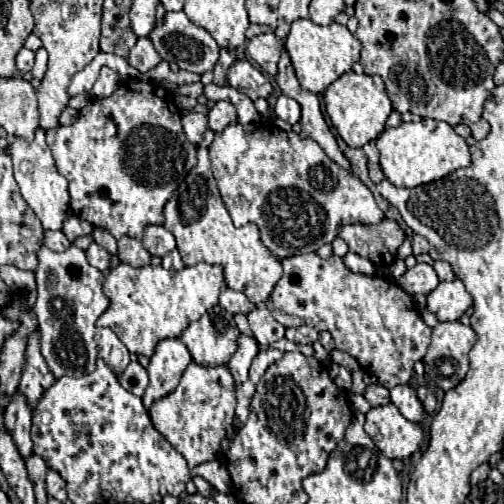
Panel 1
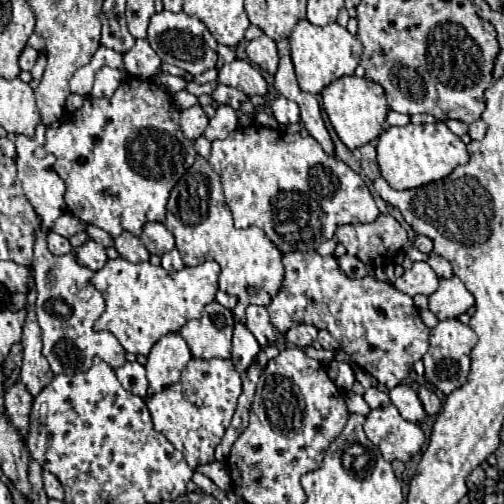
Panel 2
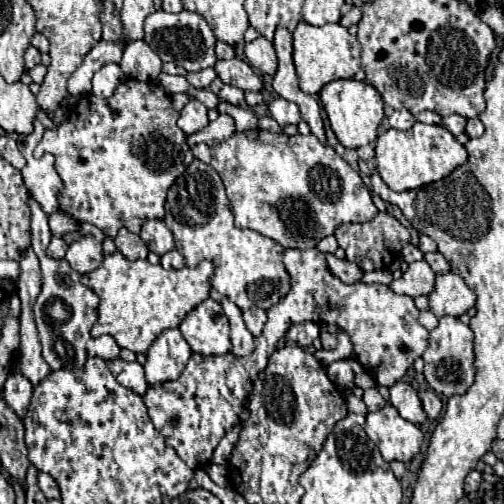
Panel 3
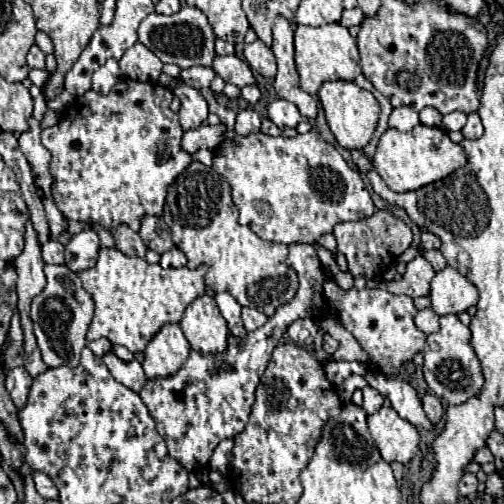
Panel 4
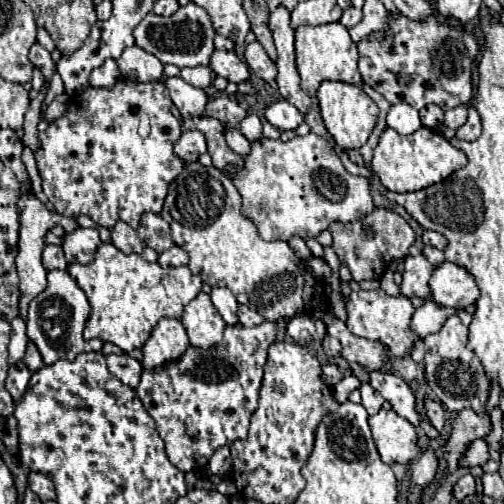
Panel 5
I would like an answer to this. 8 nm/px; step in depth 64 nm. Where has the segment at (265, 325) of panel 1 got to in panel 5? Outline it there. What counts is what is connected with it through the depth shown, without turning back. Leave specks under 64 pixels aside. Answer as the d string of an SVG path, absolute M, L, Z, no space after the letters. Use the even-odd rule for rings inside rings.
M240 306L240 310L238 310L238 320L240 320L240 324L246 326L246 328L252 328L252 326L258 326L258 324L264 322L264 318L262 318L256 310L252 310L252 308L248 308L248 306Z

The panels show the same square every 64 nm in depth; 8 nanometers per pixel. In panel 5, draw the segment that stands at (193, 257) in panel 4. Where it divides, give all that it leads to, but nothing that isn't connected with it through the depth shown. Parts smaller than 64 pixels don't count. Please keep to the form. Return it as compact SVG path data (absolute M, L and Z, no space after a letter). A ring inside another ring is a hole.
M200 162L186 164L184 172L170 184L162 218L172 228L172 240L190 256L188 268L202 272L210 286L230 288L238 304L256 308L266 320L294 318L302 312L304 276L296 268L292 248L278 242L264 242L256 226L240 212L240 194L218 168L206 168Z

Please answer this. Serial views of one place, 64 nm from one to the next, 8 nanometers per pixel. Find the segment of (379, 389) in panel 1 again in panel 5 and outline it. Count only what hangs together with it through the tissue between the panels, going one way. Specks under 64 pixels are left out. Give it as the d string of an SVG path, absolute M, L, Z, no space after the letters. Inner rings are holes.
M366 382L366 384L362 384L362 388L360 388L360 392L362 392L362 406L366 408L366 412L372 416L372 414L376 414L380 408L382 408L382 404L384 404L384 398Z

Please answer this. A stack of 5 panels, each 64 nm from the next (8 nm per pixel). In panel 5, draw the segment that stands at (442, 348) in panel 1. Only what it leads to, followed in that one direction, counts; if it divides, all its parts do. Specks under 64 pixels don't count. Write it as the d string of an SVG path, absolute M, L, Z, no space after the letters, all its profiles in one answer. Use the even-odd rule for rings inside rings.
M456 314L446 318L440 332L424 338L426 380L428 386L432 388L432 394L446 406L448 412L460 412L464 408L476 408L476 412L482 412L490 396L490 380L486 378L478 356L470 352L466 344L468 344L468 328L460 322Z

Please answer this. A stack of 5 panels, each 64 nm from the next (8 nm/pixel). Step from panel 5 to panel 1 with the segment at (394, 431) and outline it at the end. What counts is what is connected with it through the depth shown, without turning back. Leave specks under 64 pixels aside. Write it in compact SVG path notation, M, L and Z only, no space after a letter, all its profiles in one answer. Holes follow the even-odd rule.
M394 404L376 406L366 414L366 434L390 460L410 458L422 444L424 434L416 422L406 420Z

